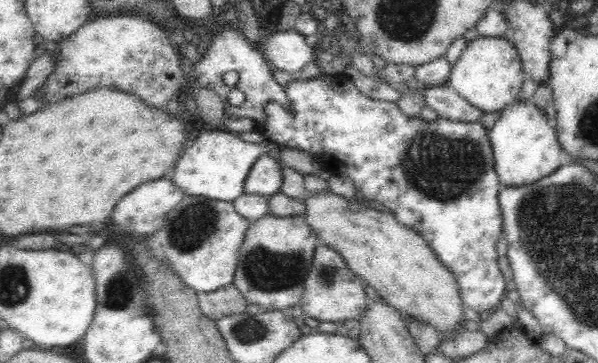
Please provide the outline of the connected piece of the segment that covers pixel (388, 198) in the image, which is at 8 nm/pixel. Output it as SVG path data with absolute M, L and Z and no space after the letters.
M342 73L328 75L327 88L325 78L294 77L284 86L294 108L292 113L274 100L265 102L265 120L257 121L257 130L269 142L298 148L316 156L330 174L349 176L355 190L359 190L367 200L383 205L401 225L413 229L428 243L437 259L455 276L461 304L465 308L472 308L478 313L495 311L501 306L507 291L495 250L496 242L503 236L502 215L497 200L501 184L487 128L478 121L455 122L437 118L426 122L420 117L409 118L394 102L364 96L352 84L338 84L342 77L345 77Z

